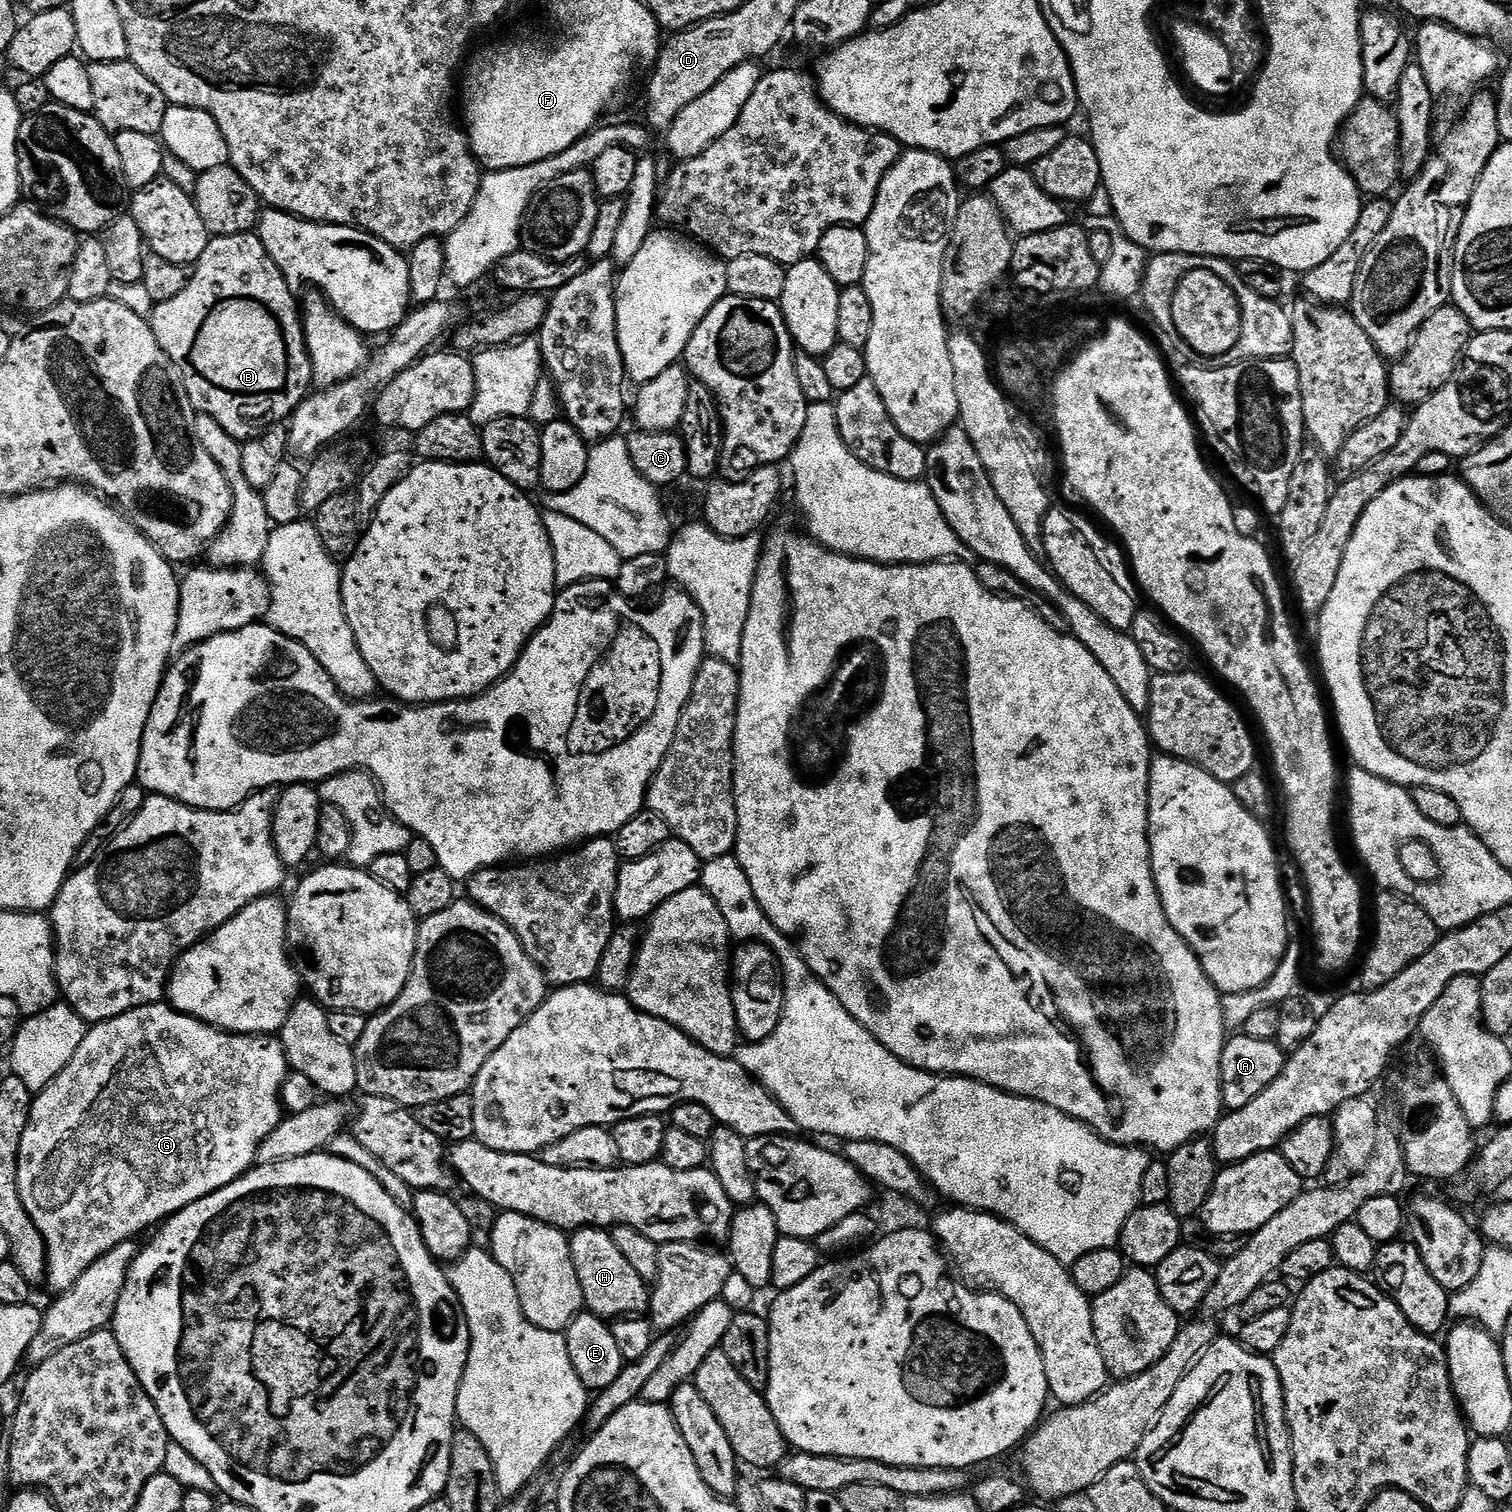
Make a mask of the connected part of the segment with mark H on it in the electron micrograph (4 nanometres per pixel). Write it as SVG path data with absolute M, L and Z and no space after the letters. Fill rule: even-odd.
M578 1228L571 1233L568 1245L570 1246L570 1258L574 1262L574 1274L578 1274L578 1286L582 1286L582 1298L584 1299L584 1307L587 1311L601 1316L602 1319L609 1322L615 1322L621 1318L630 1316L644 1316L650 1308L650 1284L649 1281L642 1278L642 1274L638 1274L638 1270L634 1270L634 1266L630 1266L630 1262L622 1255L622 1250L618 1250L618 1245L614 1243L611 1231L603 1228Z

